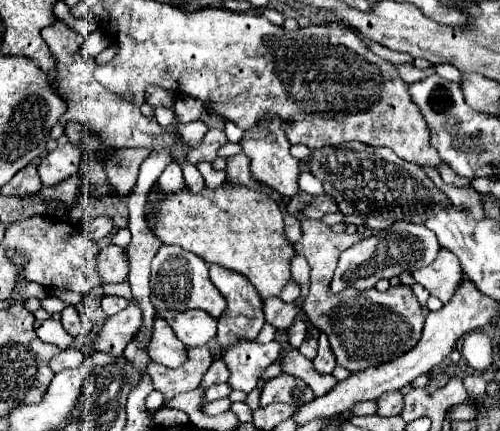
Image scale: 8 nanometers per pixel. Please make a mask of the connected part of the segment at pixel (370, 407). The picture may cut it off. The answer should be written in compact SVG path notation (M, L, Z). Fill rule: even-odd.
M362 401L362 403L356 403L352 409L354 415L376 415L376 411L378 411L376 401Z

